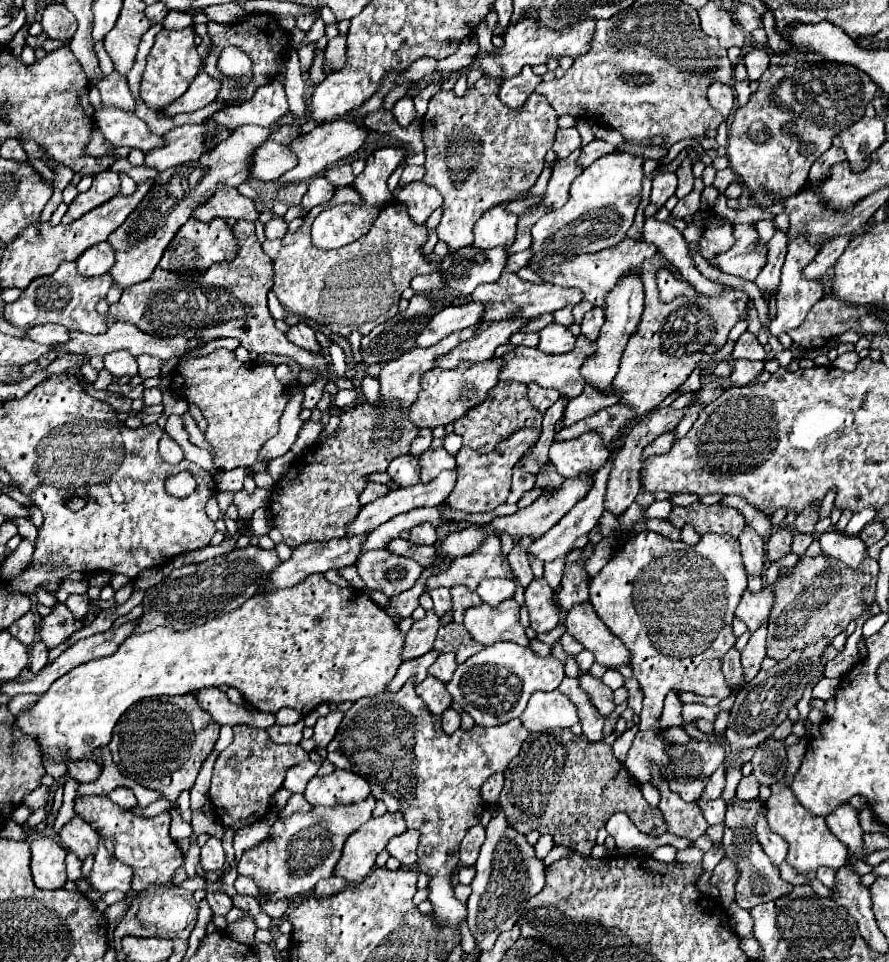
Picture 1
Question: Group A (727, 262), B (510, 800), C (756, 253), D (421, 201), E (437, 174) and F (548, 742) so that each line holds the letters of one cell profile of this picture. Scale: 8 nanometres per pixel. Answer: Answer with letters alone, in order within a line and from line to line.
A C
B F
D
E

